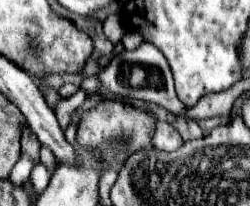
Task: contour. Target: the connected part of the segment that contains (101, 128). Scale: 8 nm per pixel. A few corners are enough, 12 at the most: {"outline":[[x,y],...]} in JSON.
{"outline":[[104,100],[78,122],[78,144],[106,168],[150,146],[154,116]]}

